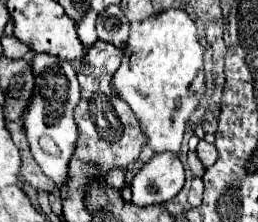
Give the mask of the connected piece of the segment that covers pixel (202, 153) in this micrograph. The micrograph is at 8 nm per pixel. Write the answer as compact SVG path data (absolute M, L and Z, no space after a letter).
M204 139L198 143L198 149L196 149L196 153L198 153L200 161L204 163L204 167L210 167L210 165L214 165L214 163L216 163L216 159L218 159L216 145L214 145L214 143L208 143L208 141L204 141Z

